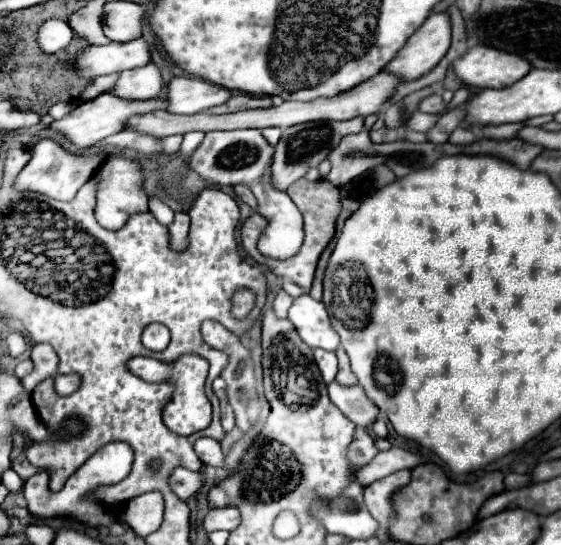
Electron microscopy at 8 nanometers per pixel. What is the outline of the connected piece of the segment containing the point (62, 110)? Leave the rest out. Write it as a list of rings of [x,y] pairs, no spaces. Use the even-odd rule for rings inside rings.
[[[70,101],[70,103],[56,103],[54,107],[50,107],[50,115],[54,117],[54,119],[62,119],[64,115],[68,115],[72,109],[76,107],[76,103],[74,101]]]

